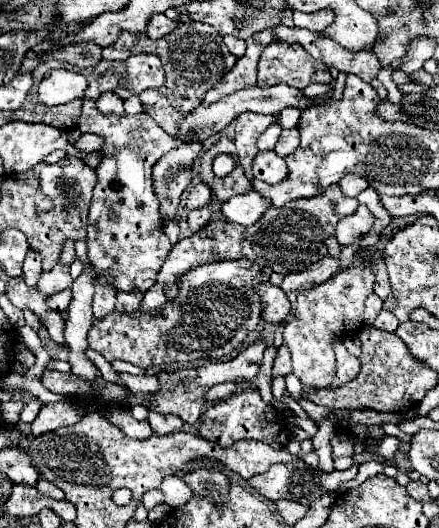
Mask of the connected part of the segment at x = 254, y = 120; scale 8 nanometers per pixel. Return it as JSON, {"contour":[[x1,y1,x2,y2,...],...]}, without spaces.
{"contour":[[242,113,236,117,236,151,240,157,240,165,244,167,244,173,248,179,252,179,252,159,258,153,256,139,262,131,266,131,272,123,278,123,280,113,272,115,258,115,258,113]]}

